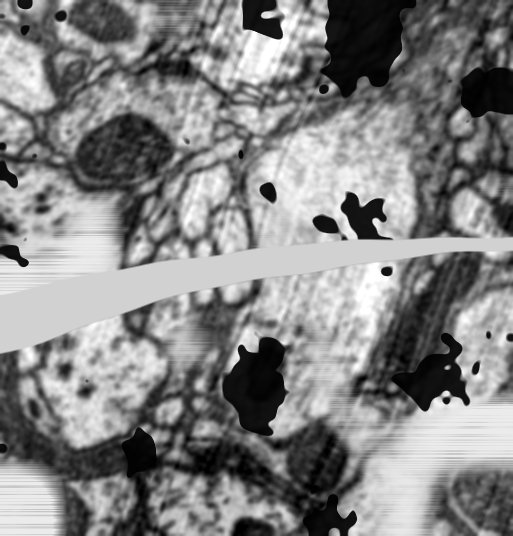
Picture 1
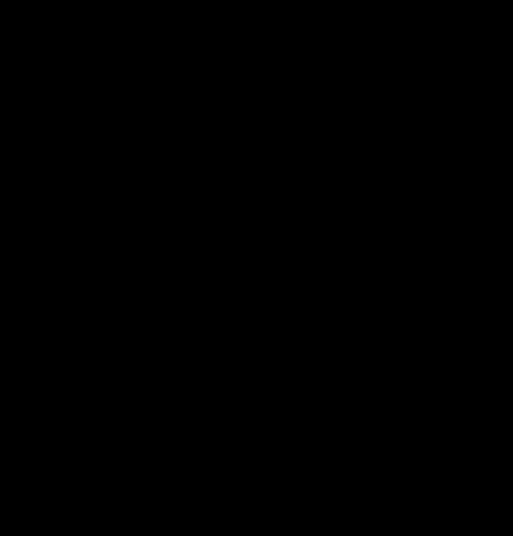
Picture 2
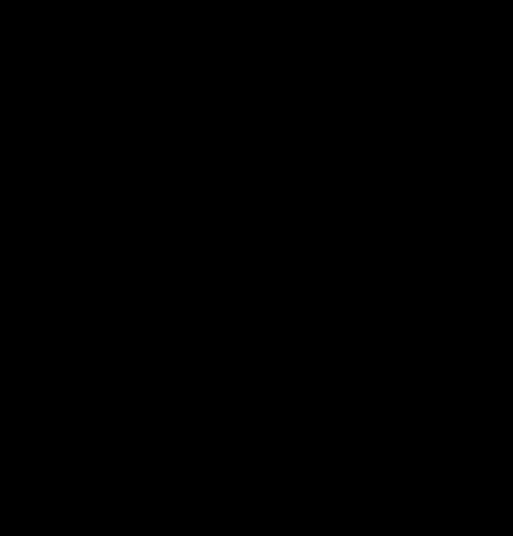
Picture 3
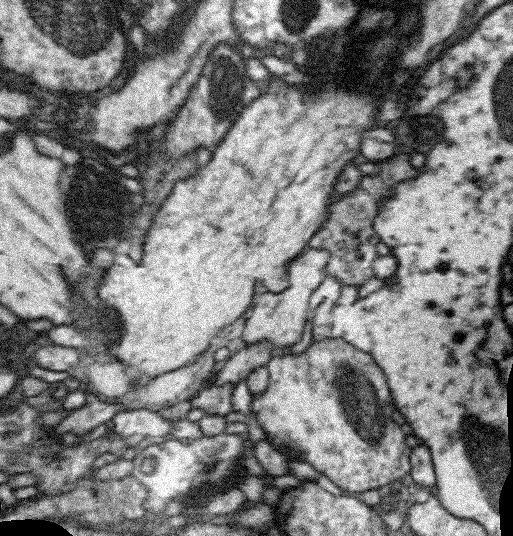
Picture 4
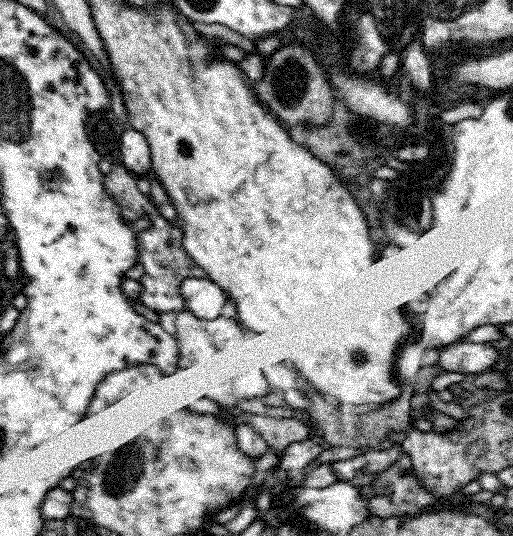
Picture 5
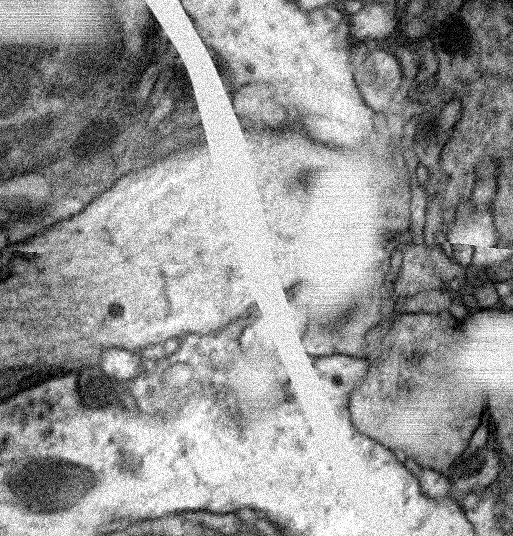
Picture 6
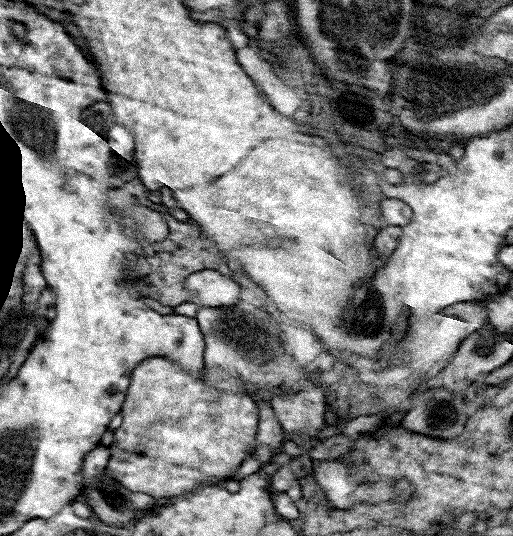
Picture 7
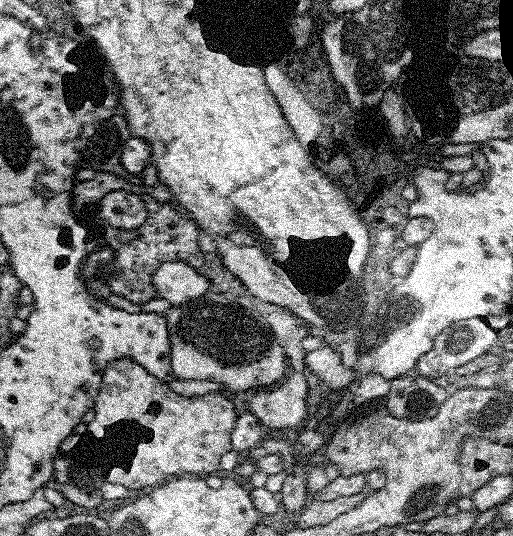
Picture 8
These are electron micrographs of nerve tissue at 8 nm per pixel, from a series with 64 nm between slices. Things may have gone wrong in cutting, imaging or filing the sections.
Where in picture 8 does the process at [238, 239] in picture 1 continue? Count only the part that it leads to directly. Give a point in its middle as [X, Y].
[178, 283]

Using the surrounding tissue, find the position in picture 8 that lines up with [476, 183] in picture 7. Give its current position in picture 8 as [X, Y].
[499, 185]

